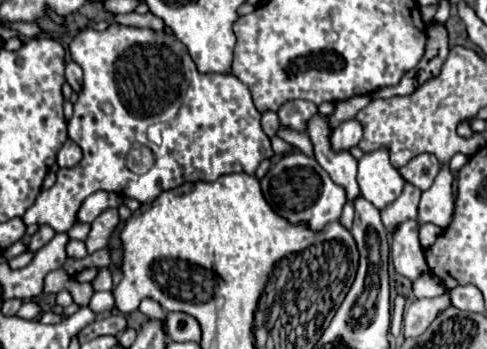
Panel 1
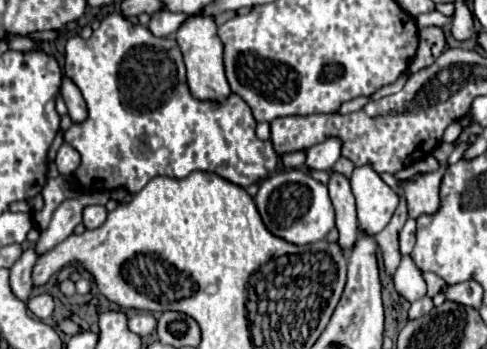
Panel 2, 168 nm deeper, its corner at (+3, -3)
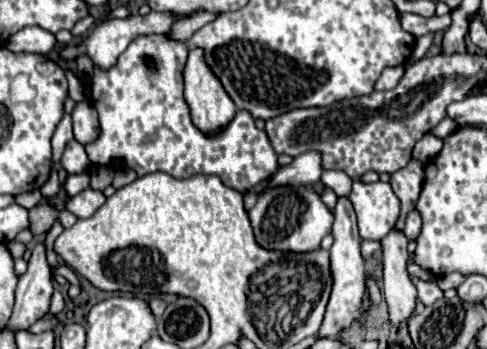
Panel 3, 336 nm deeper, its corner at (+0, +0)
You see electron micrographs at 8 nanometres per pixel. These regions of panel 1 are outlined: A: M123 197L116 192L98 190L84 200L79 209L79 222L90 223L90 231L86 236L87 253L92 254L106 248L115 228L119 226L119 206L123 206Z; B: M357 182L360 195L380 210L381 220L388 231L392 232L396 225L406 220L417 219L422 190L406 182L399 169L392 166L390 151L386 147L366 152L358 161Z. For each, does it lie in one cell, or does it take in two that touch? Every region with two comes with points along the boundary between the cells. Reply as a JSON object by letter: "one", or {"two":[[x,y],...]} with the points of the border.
{"A":{"two":[[116,209],[114,207],[107,208],[90,223]]},"B":{"two":[[406,182],[397,197],[380,210]]}}

